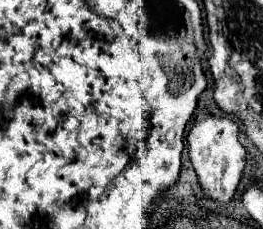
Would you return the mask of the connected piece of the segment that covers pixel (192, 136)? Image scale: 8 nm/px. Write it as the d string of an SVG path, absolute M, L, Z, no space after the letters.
M209 116L193 126L193 130L185 136L185 142L205 198L217 202L219 206L227 206L247 166L247 150L239 142L237 122L233 122L229 116Z

